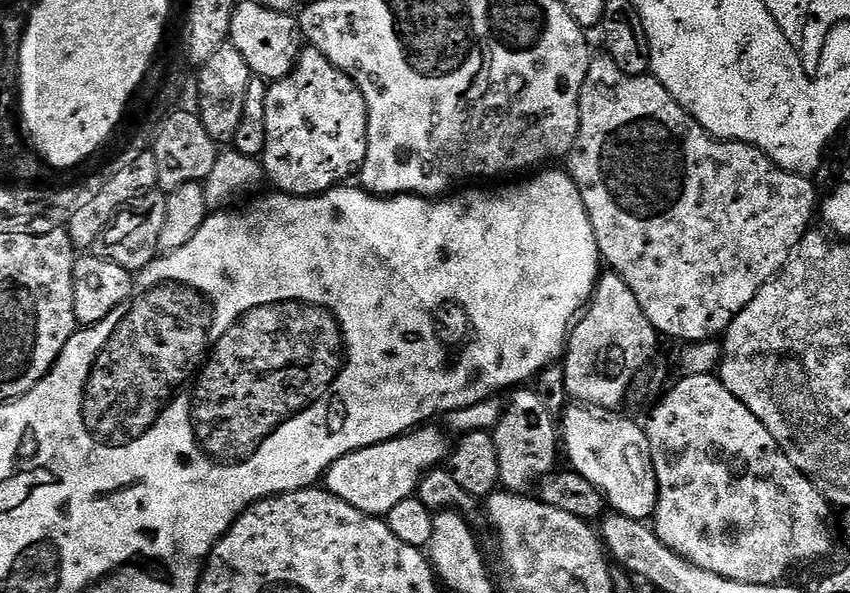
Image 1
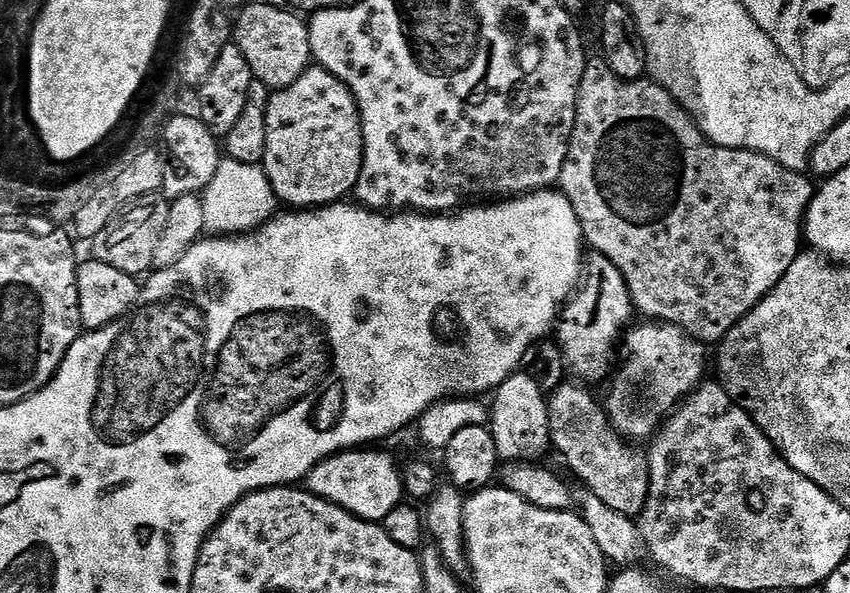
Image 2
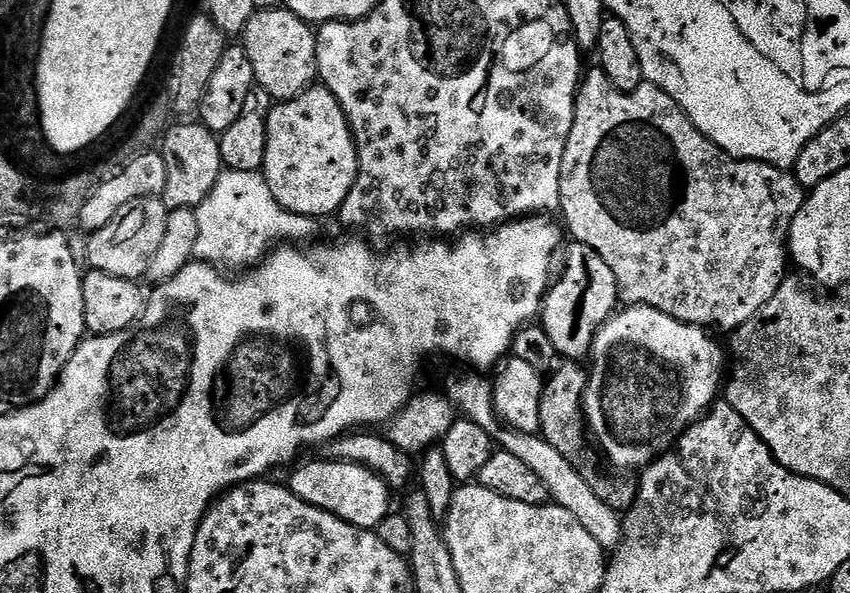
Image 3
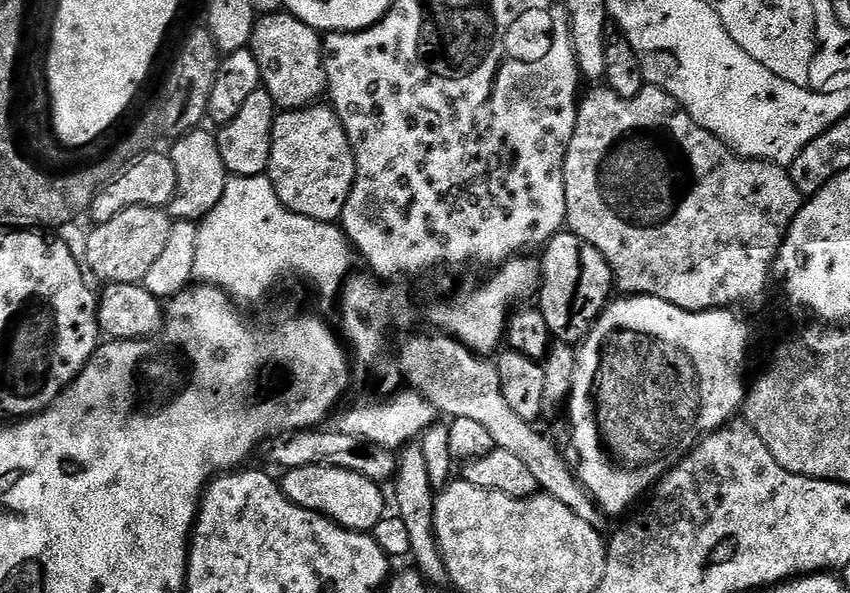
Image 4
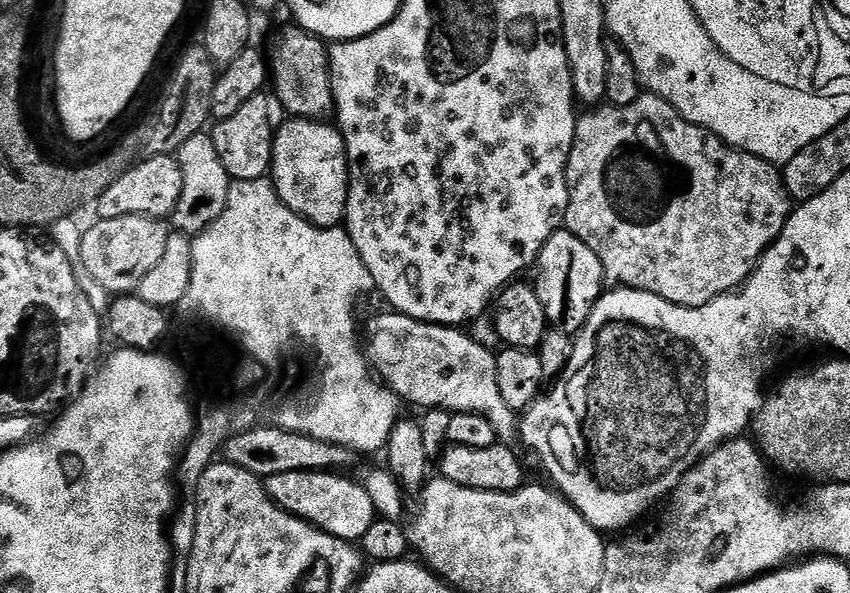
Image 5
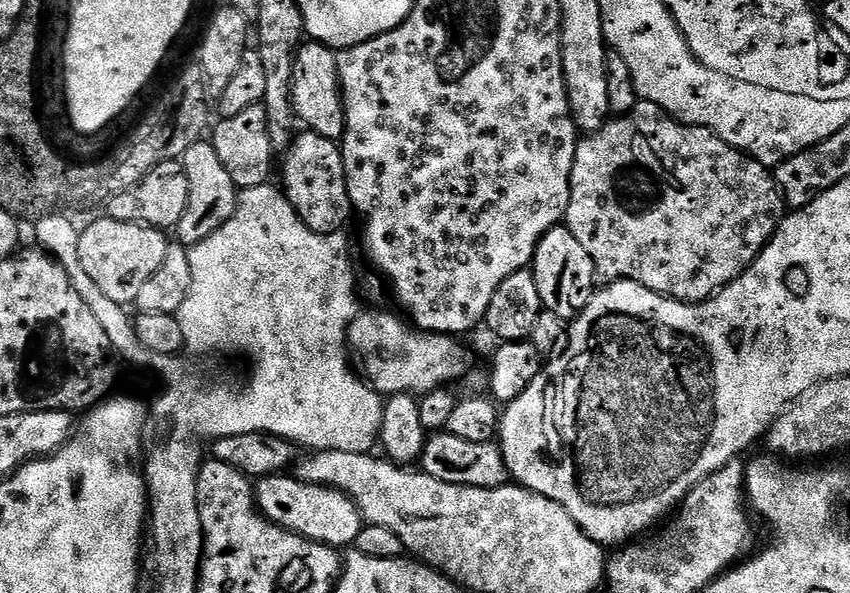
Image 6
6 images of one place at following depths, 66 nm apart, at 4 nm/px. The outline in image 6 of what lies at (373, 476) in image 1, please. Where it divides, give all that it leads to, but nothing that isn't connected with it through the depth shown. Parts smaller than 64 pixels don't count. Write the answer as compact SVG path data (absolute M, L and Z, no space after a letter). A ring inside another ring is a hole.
M277 474L259 477L254 484L254 495L260 515L279 528L285 528L319 544L328 544L337 550L347 549L356 543L362 527L360 511L347 494L336 488L297 480L292 474Z

